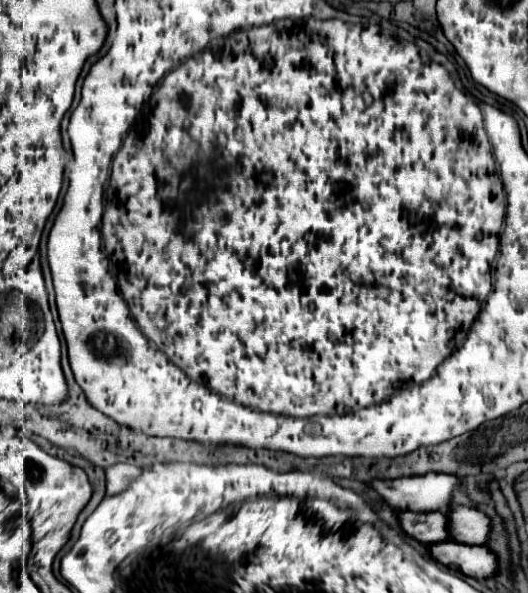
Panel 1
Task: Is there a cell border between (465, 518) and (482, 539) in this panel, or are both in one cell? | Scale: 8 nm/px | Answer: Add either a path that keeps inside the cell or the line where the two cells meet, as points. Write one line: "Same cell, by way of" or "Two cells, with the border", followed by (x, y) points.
Same cell, by way of (478, 527)

